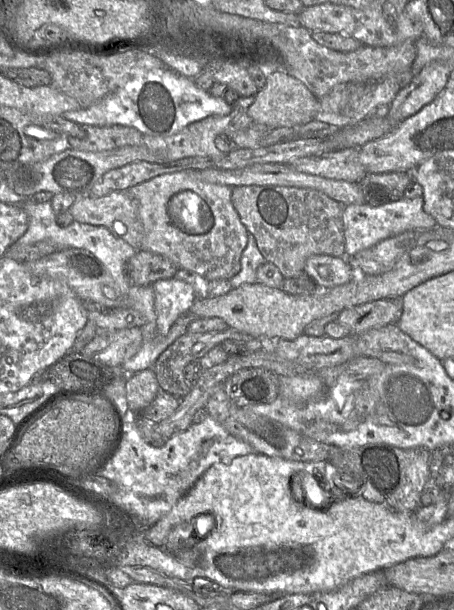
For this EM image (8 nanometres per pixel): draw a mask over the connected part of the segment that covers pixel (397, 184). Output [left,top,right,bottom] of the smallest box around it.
[358,172,414,206]

